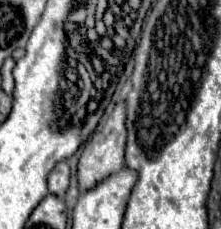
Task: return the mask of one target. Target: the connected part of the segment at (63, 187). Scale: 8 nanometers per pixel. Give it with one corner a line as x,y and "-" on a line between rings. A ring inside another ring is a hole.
61,161
55,165
55,169
49,175
49,193
63,197
69,187
69,165
67,161

